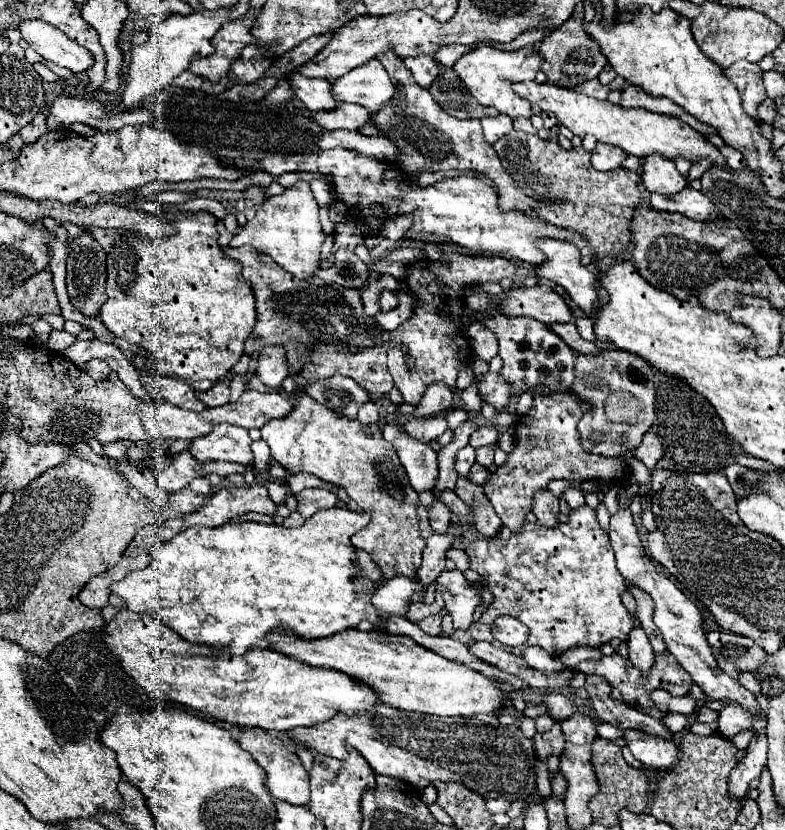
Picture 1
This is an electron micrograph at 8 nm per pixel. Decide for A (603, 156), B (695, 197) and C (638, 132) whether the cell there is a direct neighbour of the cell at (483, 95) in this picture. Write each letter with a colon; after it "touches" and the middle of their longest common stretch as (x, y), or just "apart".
A: apart
B: apart
C: touches (520, 95)

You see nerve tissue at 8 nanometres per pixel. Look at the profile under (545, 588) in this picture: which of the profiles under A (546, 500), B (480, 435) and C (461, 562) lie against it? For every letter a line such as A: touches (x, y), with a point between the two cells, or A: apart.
A: touches (547, 526)
B: apart
C: touches (468, 558)

